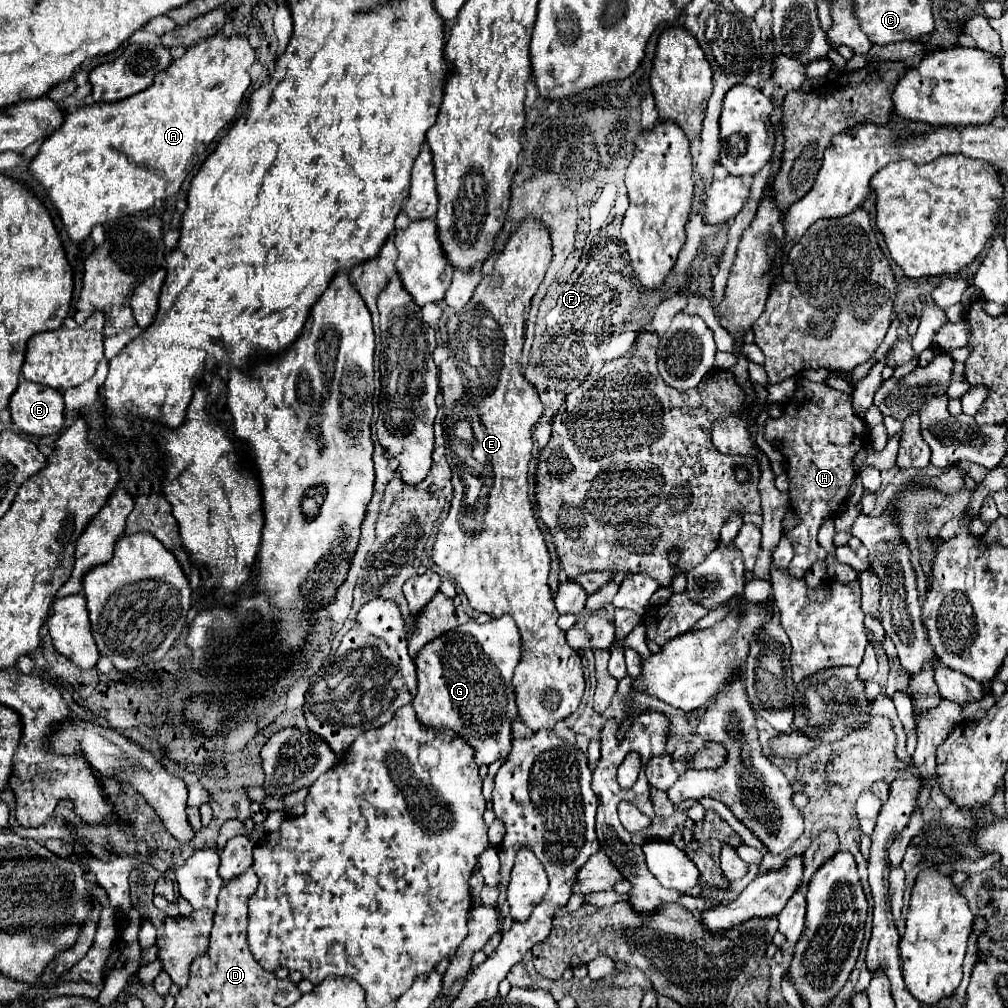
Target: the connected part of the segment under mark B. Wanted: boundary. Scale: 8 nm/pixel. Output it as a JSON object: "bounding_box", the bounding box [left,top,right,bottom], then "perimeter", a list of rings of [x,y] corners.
{"bounding_box":[10,379,64,437],"perimeter":[[[22,379],[10,399],[12,421],[26,433],[44,437],[60,433],[64,425],[62,393]]]}

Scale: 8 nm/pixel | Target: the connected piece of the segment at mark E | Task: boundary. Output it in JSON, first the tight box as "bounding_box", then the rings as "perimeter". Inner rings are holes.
{"bounding_box":[432,219,584,733],"perimeter":[[[526,219],[516,231],[514,237],[508,239],[504,251],[498,255],[498,259],[494,261],[494,267],[488,275],[482,277],[480,285],[476,287],[472,299],[468,301],[468,305],[464,309],[460,309],[454,319],[448,321],[446,329],[448,329],[448,341],[450,341],[450,349],[452,355],[446,363],[440,365],[442,371],[442,397],[444,397],[444,417],[442,417],[442,427],[444,427],[444,437],[446,437],[446,457],[450,461],[452,467],[452,485],[454,485],[454,499],[450,503],[450,513],[448,517],[442,521],[440,531],[436,535],[436,543],[432,549],[432,561],[444,569],[448,573],[448,577],[452,577],[456,581],[456,585],[462,587],[462,591],[466,593],[470,605],[476,611],[484,611],[490,617],[502,617],[502,615],[510,615],[522,635],[522,659],[514,671],[514,689],[516,689],[516,705],[518,705],[518,717],[522,723],[526,723],[534,733],[538,729],[552,729],[558,721],[564,721],[570,713],[574,713],[582,701],[584,695],[584,675],[582,675],[582,663],[580,663],[580,655],[566,643],[564,631],[556,625],[558,619],[558,611],[554,607],[552,601],[552,593],[548,587],[548,571],[550,571],[550,553],[546,547],[546,539],[538,527],[538,521],[534,517],[534,505],[530,501],[530,493],[528,493],[528,463],[530,463],[530,455],[532,455],[532,427],[534,423],[540,419],[542,415],[542,403],[540,397],[536,393],[536,389],[522,377],[520,373],[520,355],[522,355],[522,345],[524,345],[524,323],[530,311],[530,299],[534,297],[534,293],[538,291],[538,285],[544,279],[544,273],[550,265],[550,257],[552,257],[552,245],[550,245],[550,235],[548,229],[544,225],[540,225],[538,221]],[[492,319],[498,325],[498,331],[492,331]],[[456,405],[470,405],[478,409],[478,415],[466,415],[466,413],[456,413]]]}

